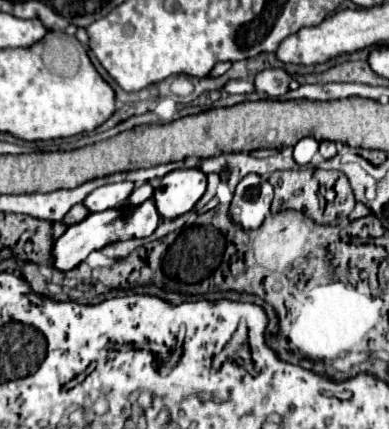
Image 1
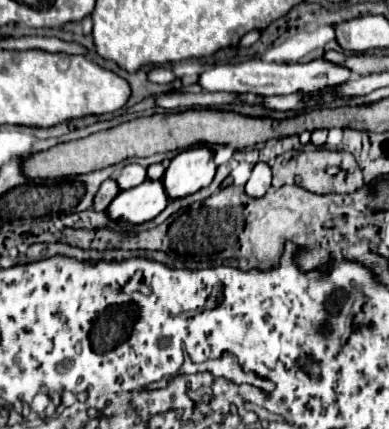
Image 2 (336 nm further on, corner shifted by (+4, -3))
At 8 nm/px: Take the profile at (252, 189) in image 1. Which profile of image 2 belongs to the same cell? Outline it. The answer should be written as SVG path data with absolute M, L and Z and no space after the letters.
M258 162L252 170L250 180L246 182L246 194L260 198L266 194L266 190L270 188L270 180L272 180L272 172L270 166L266 162Z

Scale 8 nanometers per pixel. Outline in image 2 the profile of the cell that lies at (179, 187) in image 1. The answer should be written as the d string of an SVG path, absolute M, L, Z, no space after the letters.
M196 146L172 158L162 178L170 198L184 198L208 186L216 174L214 154L206 146Z

